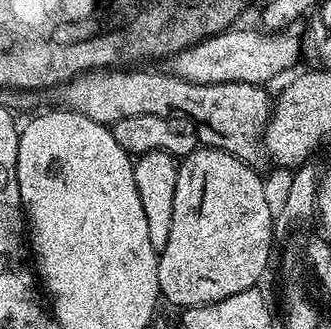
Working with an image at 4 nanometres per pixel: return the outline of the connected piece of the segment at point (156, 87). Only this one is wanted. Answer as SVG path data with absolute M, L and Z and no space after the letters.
M102 70L91 71L80 74L80 76L74 77L72 80L65 81L57 88L59 93L60 109L68 112L80 112L85 114L85 118L93 118L93 122L98 124L106 124L108 126L117 123L121 118L137 118L141 114L153 114L154 116L165 116L168 118L182 118L184 120L191 121L195 126L195 135L200 145L208 148L220 148L223 152L238 153L239 148L247 148L251 143L258 141L263 134L263 127L267 125L267 117L271 115L271 109L273 107L272 97L267 97L267 88L257 84L246 84L245 82L217 82L216 84L198 84L197 82L189 82L188 80L182 80L176 76L172 76L170 71L163 70L163 72L129 72L133 70Z

